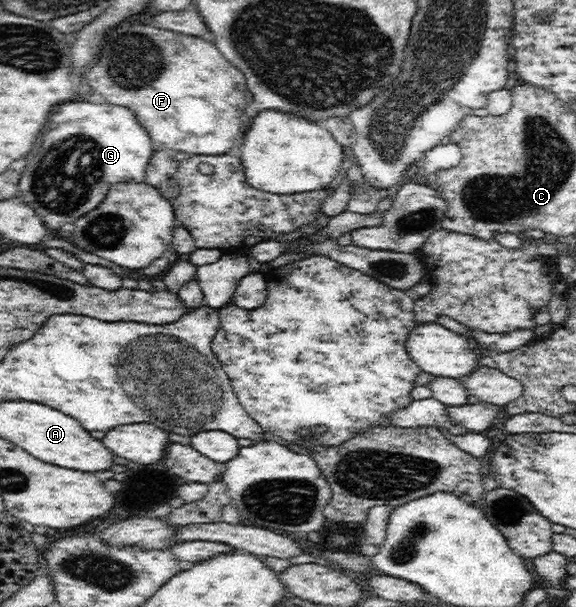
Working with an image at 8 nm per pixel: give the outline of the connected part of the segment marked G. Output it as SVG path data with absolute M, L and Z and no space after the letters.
M88 100L67 101L67 104L51 110L47 126L41 152L37 152L25 166L19 190L23 200L33 206L39 216L43 216L41 220L49 228L73 222L99 206L111 184L144 182L145 170L154 149L149 134L129 108L101 100L94 103Z

